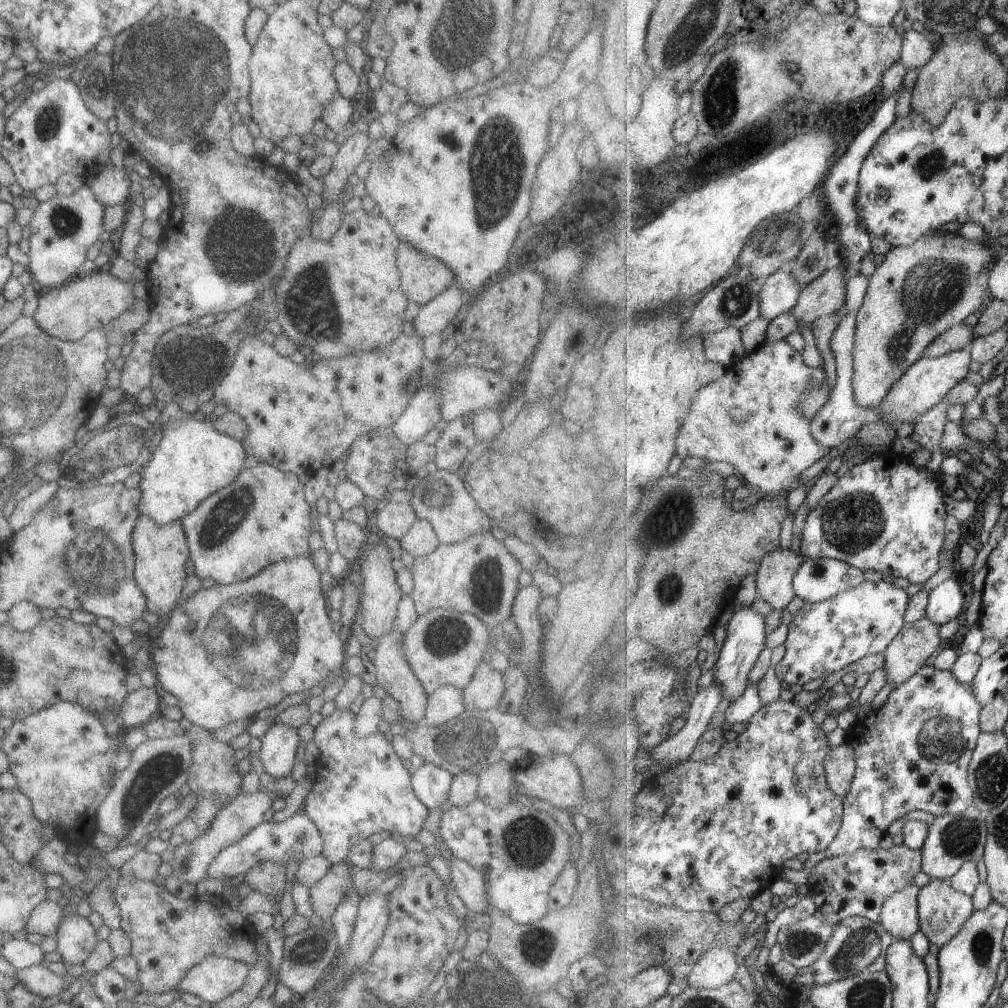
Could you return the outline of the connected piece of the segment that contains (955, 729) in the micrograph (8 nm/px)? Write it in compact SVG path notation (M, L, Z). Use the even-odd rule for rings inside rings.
M931 663L923 667L913 678L904 682L901 686L894 688L889 695L888 702L885 703L885 706L877 712L877 724L875 724L875 730L867 731L862 736L855 736L855 725L852 728L847 730L845 737L845 742L851 745L854 748L856 754L856 775L851 783L850 793L846 796L844 800L844 817L842 820L842 828L835 840L825 849L816 853L813 853L809 856L806 862L803 864L803 870L795 872L795 870L783 870L782 874L785 874L787 880L791 882L800 884L809 885L809 876L812 874L812 870L815 868L815 865L818 865L819 862L825 861L829 857L838 857L839 855L852 855L854 852L862 848L876 849L879 848L879 842L883 840L883 836L887 834L887 827L891 826L895 820L899 818L905 818L911 810L920 810L925 813L929 813L935 817L942 817L945 815L963 815L967 813L967 810L974 806L974 790L970 785L970 762L974 754L974 750L978 745L978 740L980 734L982 733L980 718L982 717L982 704L978 702L978 698L974 695L974 690L970 685L963 684L959 682L958 678L955 678L955 675L951 671L942 671L937 667L933 666ZM873 742L883 742L883 748L887 746L887 752L885 752L885 764L871 764L867 766L867 748L868 743L873 744Z

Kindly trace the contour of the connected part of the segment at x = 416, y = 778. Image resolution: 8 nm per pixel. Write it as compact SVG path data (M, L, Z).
M423 762L410 772L410 785L419 802L428 809L441 807L446 802L446 794L452 775L432 763Z

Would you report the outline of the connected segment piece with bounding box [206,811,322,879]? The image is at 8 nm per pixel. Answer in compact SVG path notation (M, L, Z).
M297 812L282 821L273 822L268 818L247 831L237 842L226 846L216 854L207 865L206 874L211 878L234 877L249 870L261 861L275 861L285 864L289 857L297 858L298 862L304 858L319 855L322 851L322 840L315 825L303 812Z

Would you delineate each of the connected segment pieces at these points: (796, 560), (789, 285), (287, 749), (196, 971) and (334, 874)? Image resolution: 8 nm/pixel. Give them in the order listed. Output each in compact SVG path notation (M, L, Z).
M779 548L767 554L763 559L761 568L756 572L757 597L767 602L772 609L785 610L785 608L789 606L789 602L791 602L795 596L798 596L795 592L794 576L806 559L803 554L795 554L795 552L792 552L789 548Z
M777 271L766 278L759 293L761 314L766 319L775 320L777 316L790 312L798 303L800 286L794 274Z
M275 723L260 737L260 741L257 756L263 770L276 780L289 776L299 743L296 729Z
M207 955L185 973L176 988L213 1006L244 983L248 968L248 964L229 957Z
M344 861L332 864L327 872L308 888L312 912L319 918L329 918L333 914L347 887L352 884L346 864Z

